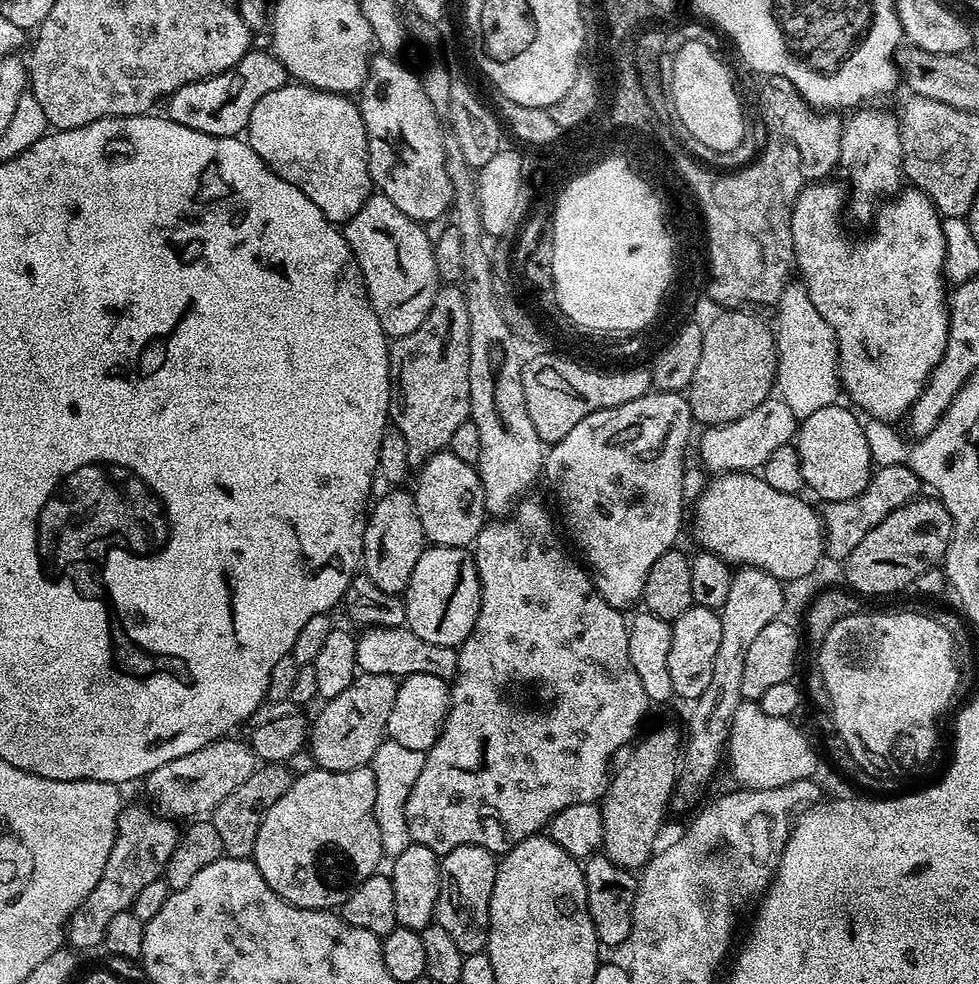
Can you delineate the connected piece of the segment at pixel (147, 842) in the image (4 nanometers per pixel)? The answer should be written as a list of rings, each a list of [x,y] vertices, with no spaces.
[[[140,804],[121,807],[120,822],[116,825],[114,846],[110,858],[106,858],[106,867],[102,869],[102,878],[98,886],[86,894],[86,898],[76,907],[76,912],[66,925],[66,940],[73,949],[97,948],[104,943],[106,926],[117,914],[129,911],[138,898],[138,894],[148,883],[161,879],[170,854],[178,839],[178,828],[171,819],[165,818],[159,811],[151,812]]]

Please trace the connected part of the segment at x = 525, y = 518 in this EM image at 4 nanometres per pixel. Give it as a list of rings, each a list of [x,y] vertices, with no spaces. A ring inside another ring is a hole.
[[[524,498],[517,503],[507,518],[492,518],[485,523],[483,530],[476,535],[474,555],[476,569],[480,575],[480,609],[474,622],[474,631],[464,639],[458,648],[458,666],[450,684],[450,707],[440,736],[432,749],[424,757],[422,774],[418,774],[418,782],[414,782],[414,790],[410,790],[410,798],[406,798],[406,826],[410,826],[410,834],[414,844],[421,844],[437,854],[454,850],[458,846],[477,844],[494,854],[509,852],[518,842],[537,835],[540,828],[547,825],[566,806],[575,804],[595,804],[604,798],[608,790],[610,771],[608,763],[612,755],[623,744],[631,745],[641,731],[640,723],[644,720],[644,711],[650,708],[646,690],[642,690],[642,681],[634,670],[634,662],[630,662],[630,642],[628,641],[628,620],[619,608],[610,606],[606,598],[596,589],[596,581],[589,569],[579,559],[575,560],[564,549],[560,536],[556,533],[556,524],[544,504],[533,498]],[[515,680],[525,680],[528,684],[537,684],[552,699],[549,708],[524,708],[519,712],[508,705],[504,697],[504,687]]]

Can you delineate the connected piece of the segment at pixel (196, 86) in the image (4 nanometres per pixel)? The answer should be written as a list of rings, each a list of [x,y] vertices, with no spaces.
[[[249,50],[230,70],[217,76],[207,76],[204,80],[195,80],[172,93],[166,100],[166,115],[168,119],[190,126],[190,130],[198,130],[202,134],[239,137],[247,129],[250,114],[254,114],[258,101],[289,83],[289,80],[286,66],[275,52]]]

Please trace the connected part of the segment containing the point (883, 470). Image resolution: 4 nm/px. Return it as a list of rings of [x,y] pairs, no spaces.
[[[886,465],[875,469],[874,478],[868,481],[862,494],[849,500],[825,503],[822,508],[822,519],[826,529],[824,550],[827,559],[843,562],[850,554],[850,550],[854,550],[854,546],[858,546],[858,542],[862,542],[862,538],[866,538],[866,534],[870,534],[870,530],[874,530],[874,526],[878,526],[882,518],[886,518],[886,514],[917,499],[921,495],[920,490],[922,483],[919,477],[907,465]]]

